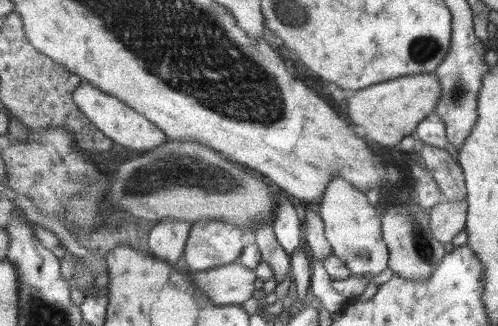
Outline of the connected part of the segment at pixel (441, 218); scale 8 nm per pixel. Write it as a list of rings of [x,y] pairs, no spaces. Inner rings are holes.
[[[466,200],[439,202],[426,210],[433,238],[442,245],[464,229]]]

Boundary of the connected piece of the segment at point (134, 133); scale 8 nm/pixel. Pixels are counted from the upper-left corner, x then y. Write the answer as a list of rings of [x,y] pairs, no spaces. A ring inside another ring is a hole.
[[[83,81],[73,92],[73,98],[77,106],[92,120],[92,123],[100,128],[109,138],[122,144],[125,148],[133,150],[153,150],[168,141],[168,136],[153,121],[137,109],[131,108],[125,101],[100,88],[92,85],[89,81]]]

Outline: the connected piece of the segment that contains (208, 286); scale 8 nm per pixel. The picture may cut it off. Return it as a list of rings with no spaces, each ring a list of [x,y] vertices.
[[[237,261],[190,273],[194,287],[216,305],[240,305],[245,302],[251,297],[255,278],[252,270]]]

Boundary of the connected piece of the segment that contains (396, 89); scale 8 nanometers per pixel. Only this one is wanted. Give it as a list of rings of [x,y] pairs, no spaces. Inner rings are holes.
[[[434,72],[409,73],[355,90],[353,97],[347,100],[347,120],[361,126],[366,138],[391,148],[398,145],[404,136],[414,136],[417,123],[434,112],[439,99],[440,86]]]

